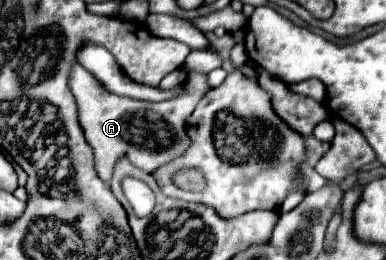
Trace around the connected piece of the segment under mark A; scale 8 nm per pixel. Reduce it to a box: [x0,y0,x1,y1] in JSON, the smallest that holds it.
[68,62,210,182]

